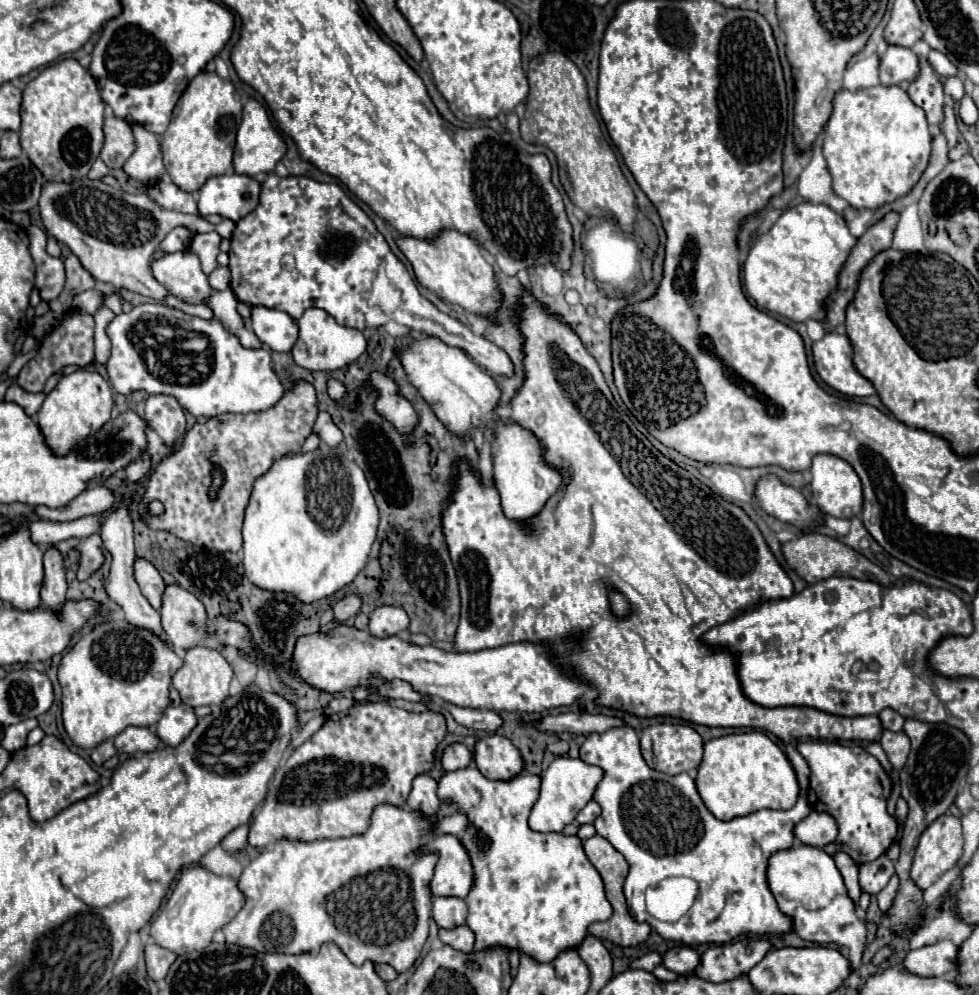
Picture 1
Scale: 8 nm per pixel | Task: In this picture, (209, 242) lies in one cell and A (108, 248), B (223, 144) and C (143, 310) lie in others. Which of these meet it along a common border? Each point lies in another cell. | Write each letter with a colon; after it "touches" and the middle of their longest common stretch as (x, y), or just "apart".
A: touches (204, 232)
B: apart
C: apart

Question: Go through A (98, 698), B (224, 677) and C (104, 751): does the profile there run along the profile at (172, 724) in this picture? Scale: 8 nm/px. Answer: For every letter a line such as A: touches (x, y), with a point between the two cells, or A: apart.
A: touches (160, 715)
B: touches (188, 705)
C: apart

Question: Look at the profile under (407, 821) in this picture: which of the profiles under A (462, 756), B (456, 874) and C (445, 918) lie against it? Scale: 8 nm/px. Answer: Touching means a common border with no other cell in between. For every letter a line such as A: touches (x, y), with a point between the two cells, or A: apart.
A: apart
B: touches (435, 864)
C: touches (432, 907)

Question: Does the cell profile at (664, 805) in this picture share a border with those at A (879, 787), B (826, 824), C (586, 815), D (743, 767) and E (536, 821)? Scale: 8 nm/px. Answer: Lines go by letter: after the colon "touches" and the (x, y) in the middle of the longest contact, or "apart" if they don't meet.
A: touches (808, 802)
B: touches (797, 823)
C: touches (599, 807)
D: touches (738, 815)
E: touches (597, 767)

